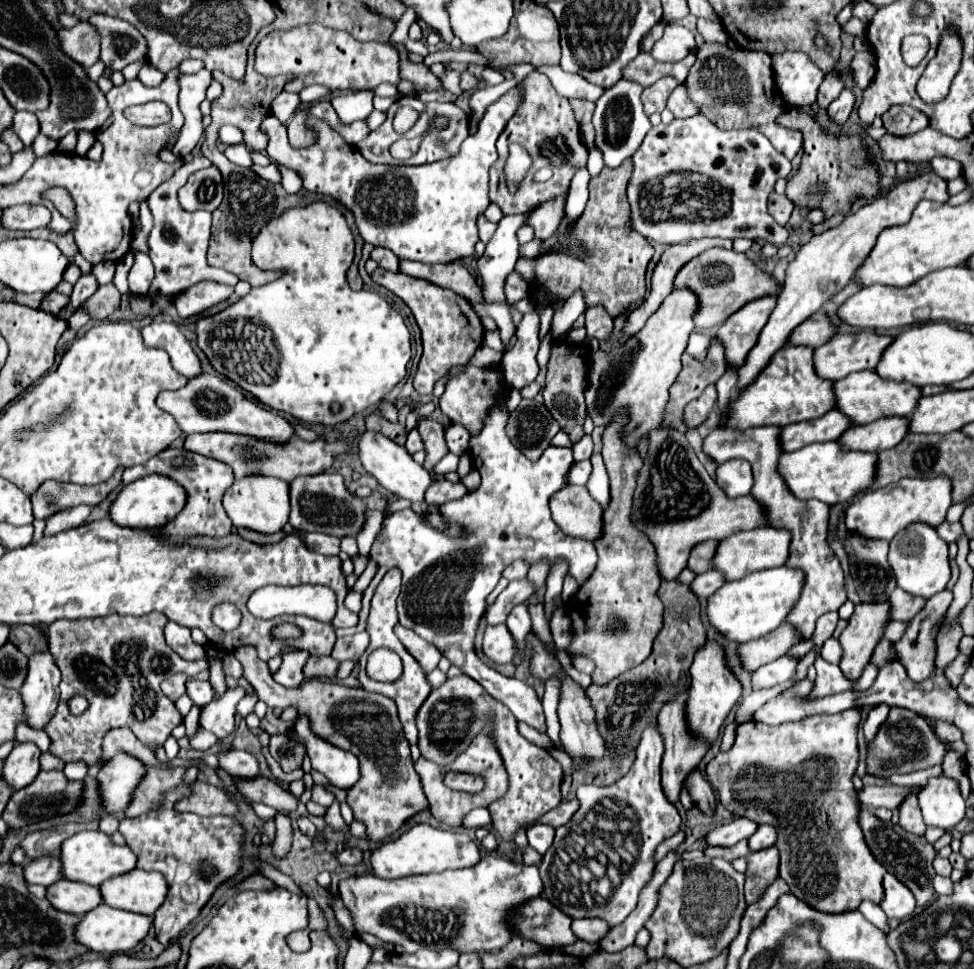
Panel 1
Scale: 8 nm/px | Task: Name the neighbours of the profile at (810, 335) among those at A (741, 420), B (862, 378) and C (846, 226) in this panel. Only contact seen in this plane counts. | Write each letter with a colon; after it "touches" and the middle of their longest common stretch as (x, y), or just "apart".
A: touches (802, 345)
B: apart
C: touches (801, 323)

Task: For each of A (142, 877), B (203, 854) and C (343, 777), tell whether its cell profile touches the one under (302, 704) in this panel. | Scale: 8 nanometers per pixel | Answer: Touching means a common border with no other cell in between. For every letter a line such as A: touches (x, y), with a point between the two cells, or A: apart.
A: apart
B: apart
C: touches (336, 746)

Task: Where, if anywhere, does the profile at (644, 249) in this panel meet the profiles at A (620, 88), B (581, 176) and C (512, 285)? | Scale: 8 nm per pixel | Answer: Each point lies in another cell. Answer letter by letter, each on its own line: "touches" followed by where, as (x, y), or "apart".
A: touches (619, 166)
B: touches (587, 198)
C: touches (524, 278)

